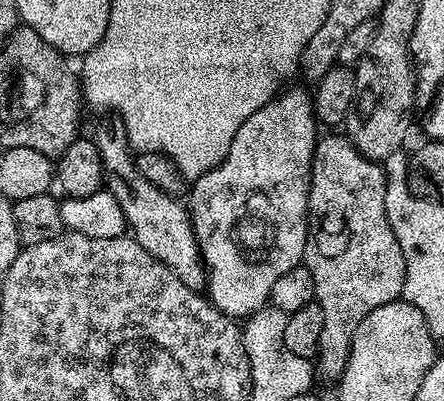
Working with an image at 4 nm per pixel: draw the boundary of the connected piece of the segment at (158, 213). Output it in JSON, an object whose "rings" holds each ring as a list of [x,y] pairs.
{"rings":[[[119,121],[100,123],[96,127],[94,142],[102,157],[104,187],[114,195],[125,214],[127,230],[146,253],[162,261],[192,291],[203,292],[206,287],[204,258],[192,228],[190,212],[177,196],[162,193],[155,185],[150,185],[136,168],[136,155],[128,146],[124,124]]]}

